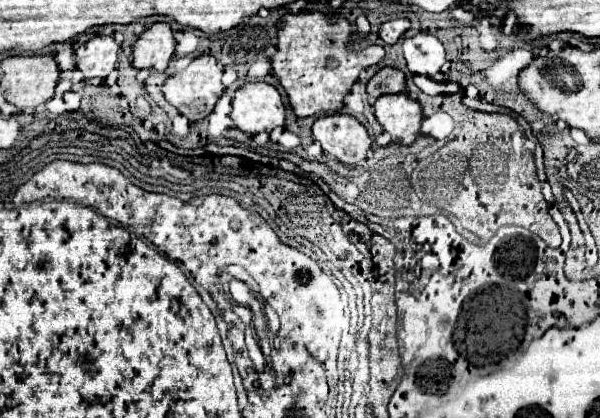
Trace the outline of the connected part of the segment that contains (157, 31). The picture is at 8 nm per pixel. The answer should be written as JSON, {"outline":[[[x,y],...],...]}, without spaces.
{"outline":[[[154,23],[146,29],[134,49],[132,49],[132,65],[136,69],[156,69],[164,71],[174,55],[174,37],[168,23]]]}

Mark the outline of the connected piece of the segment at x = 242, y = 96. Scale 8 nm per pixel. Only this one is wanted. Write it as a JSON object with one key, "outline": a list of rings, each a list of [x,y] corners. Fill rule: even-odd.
{"outline":[[[246,83],[232,99],[230,117],[234,127],[244,133],[270,133],[272,129],[284,125],[284,103],[274,85]]]}

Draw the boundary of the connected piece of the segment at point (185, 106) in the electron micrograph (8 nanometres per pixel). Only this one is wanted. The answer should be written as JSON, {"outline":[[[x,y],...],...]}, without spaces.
{"outline":[[[202,55],[202,57],[194,59],[184,71],[178,71],[172,77],[168,77],[166,83],[162,85],[162,93],[164,93],[166,101],[170,105],[174,105],[180,111],[180,115],[184,115],[188,121],[192,121],[192,123],[194,121],[202,121],[202,119],[206,119],[214,111],[216,101],[224,93],[222,69],[218,67],[214,57]]]}

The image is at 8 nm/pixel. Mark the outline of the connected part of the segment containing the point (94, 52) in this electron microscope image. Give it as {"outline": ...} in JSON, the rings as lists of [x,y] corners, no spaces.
{"outline":[[[94,35],[80,47],[76,47],[76,67],[84,73],[84,79],[104,79],[116,69],[120,45],[110,35]]]}

